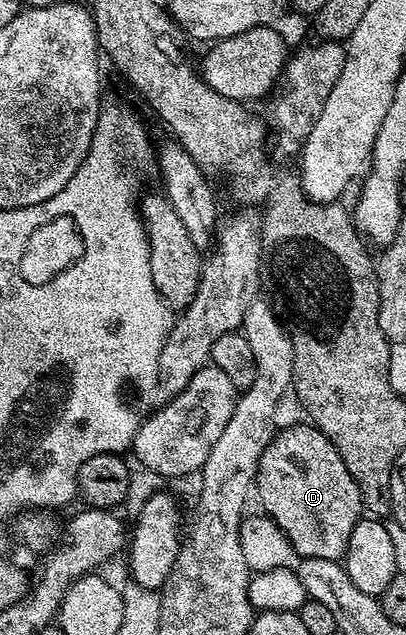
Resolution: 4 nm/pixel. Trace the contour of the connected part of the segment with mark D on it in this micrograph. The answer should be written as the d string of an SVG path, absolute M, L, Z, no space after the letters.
M310 423L295 424L292 428L283 428L274 433L271 441L259 459L259 472L255 475L257 500L263 503L262 511L270 516L271 521L287 536L293 550L303 558L325 558L342 561L347 555L349 534L364 515L363 499L353 474L345 470L341 454L329 442L327 435Z

